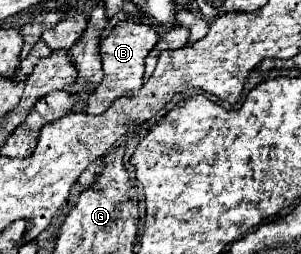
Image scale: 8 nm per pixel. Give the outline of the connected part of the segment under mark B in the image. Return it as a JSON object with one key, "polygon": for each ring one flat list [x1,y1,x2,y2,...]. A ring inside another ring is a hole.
{"polygon":[[120,21,106,39,102,39,100,55,102,55,102,69,104,79,98,85,98,89,88,97,88,113,100,115,110,105,112,99,118,97,132,97,142,87,142,75,144,75,144,59,154,49,154,45,160,41,160,35,156,27,148,27,134,21]]}

